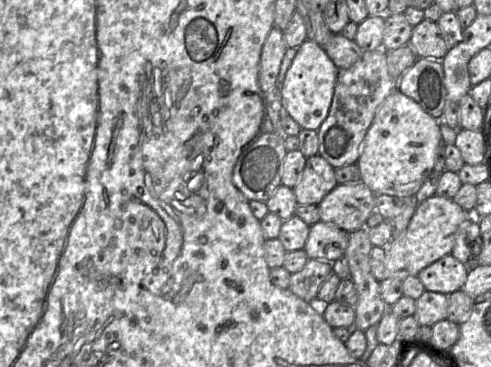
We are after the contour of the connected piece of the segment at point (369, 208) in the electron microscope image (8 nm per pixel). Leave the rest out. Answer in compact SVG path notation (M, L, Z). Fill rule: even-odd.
M361 181L338 183L322 199L319 211L322 221L332 223L347 232L363 229L368 217L375 211L375 193Z

